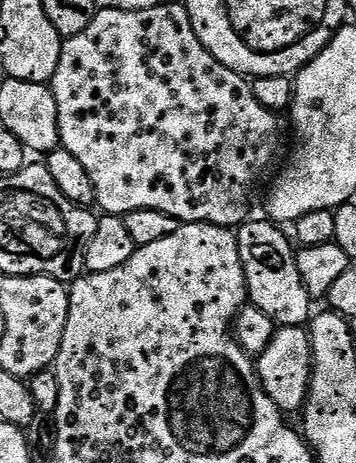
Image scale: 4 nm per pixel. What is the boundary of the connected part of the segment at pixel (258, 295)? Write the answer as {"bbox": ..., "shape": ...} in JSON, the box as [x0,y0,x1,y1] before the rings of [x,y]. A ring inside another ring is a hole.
{"bbox":[246,220,314,327],"shape":[[[271,220],[263,221],[256,223],[253,221],[247,227],[248,234],[252,237],[252,254],[250,250],[250,257],[246,262],[246,269],[250,275],[251,301],[255,309],[270,316],[272,321],[281,327],[307,327],[314,314],[314,309],[312,310],[314,299],[308,291],[308,285],[304,282],[303,272],[300,270],[297,247],[289,231],[288,234],[284,231],[287,229],[283,225]]]}

